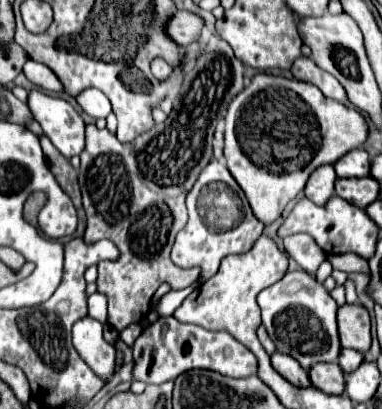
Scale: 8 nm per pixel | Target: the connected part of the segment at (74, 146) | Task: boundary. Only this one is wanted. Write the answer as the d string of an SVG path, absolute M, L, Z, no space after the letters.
M41 91L29 93L29 107L39 121L43 133L67 159L79 155L85 147L85 123L81 115L61 97L51 97Z

